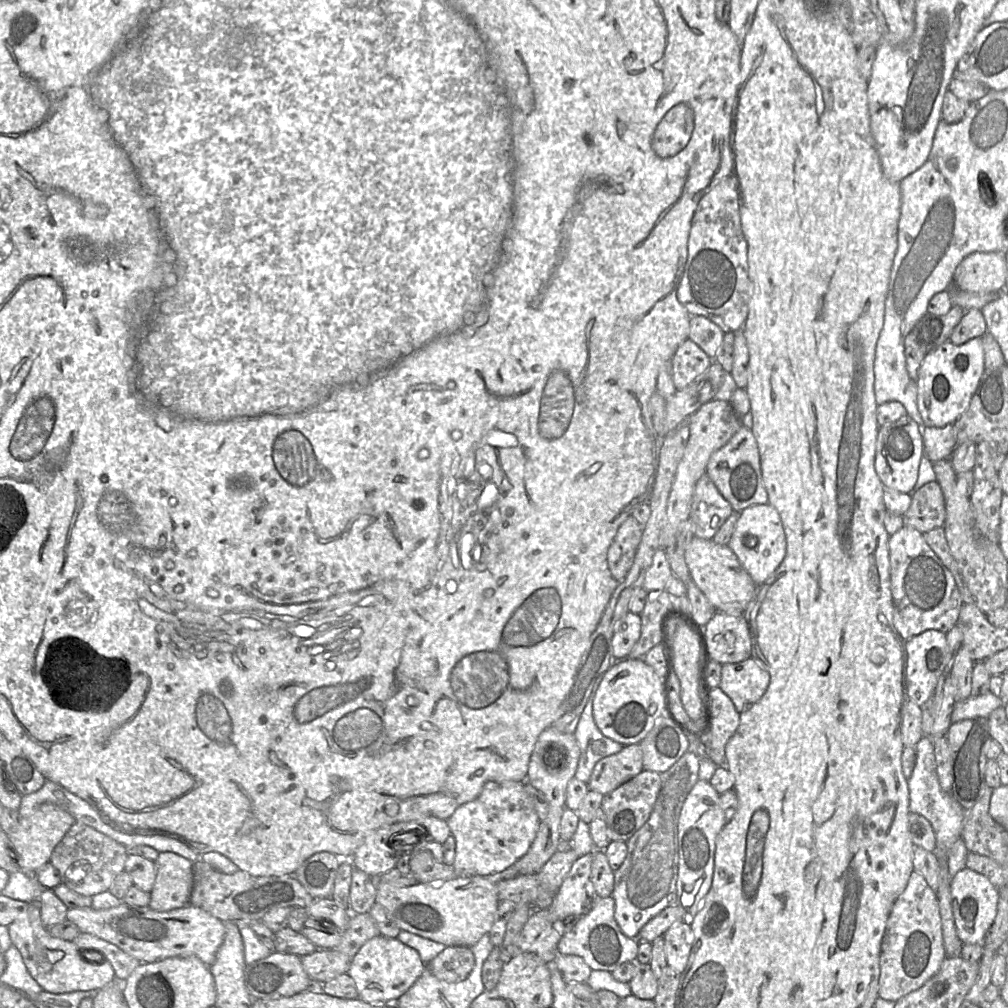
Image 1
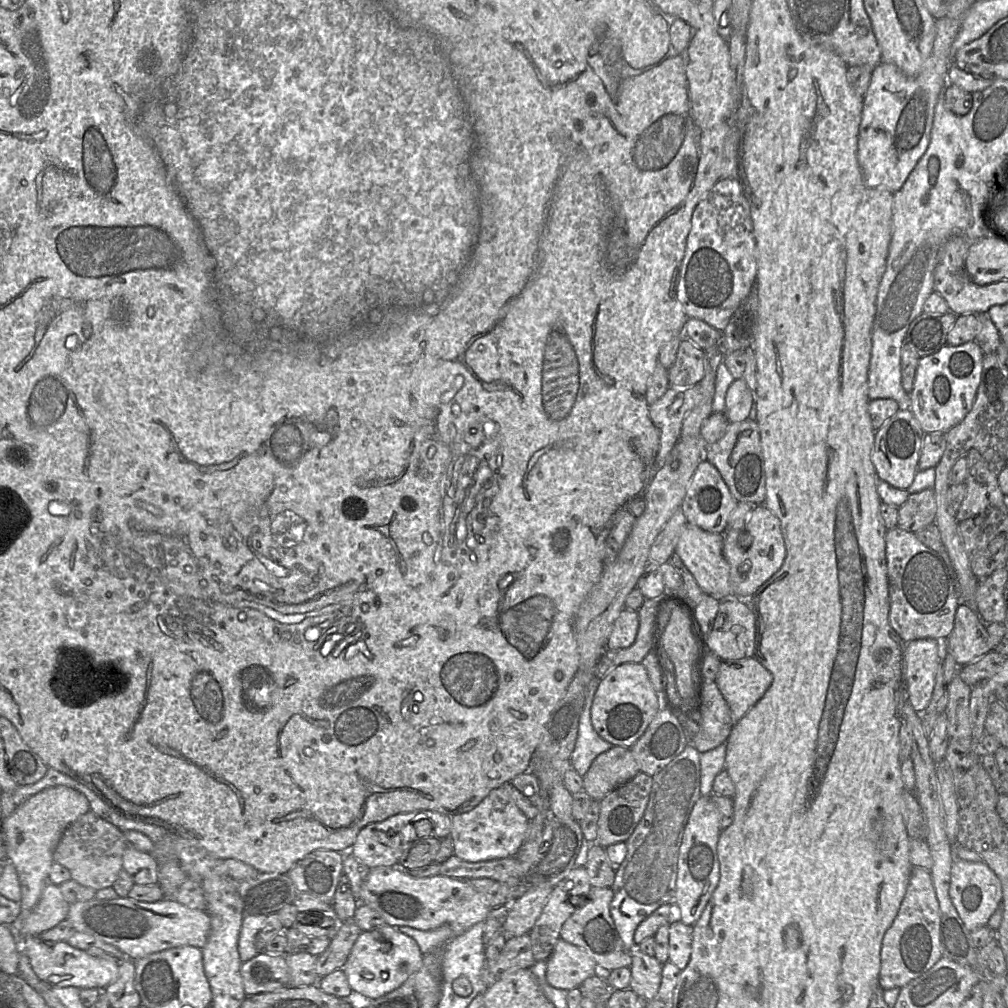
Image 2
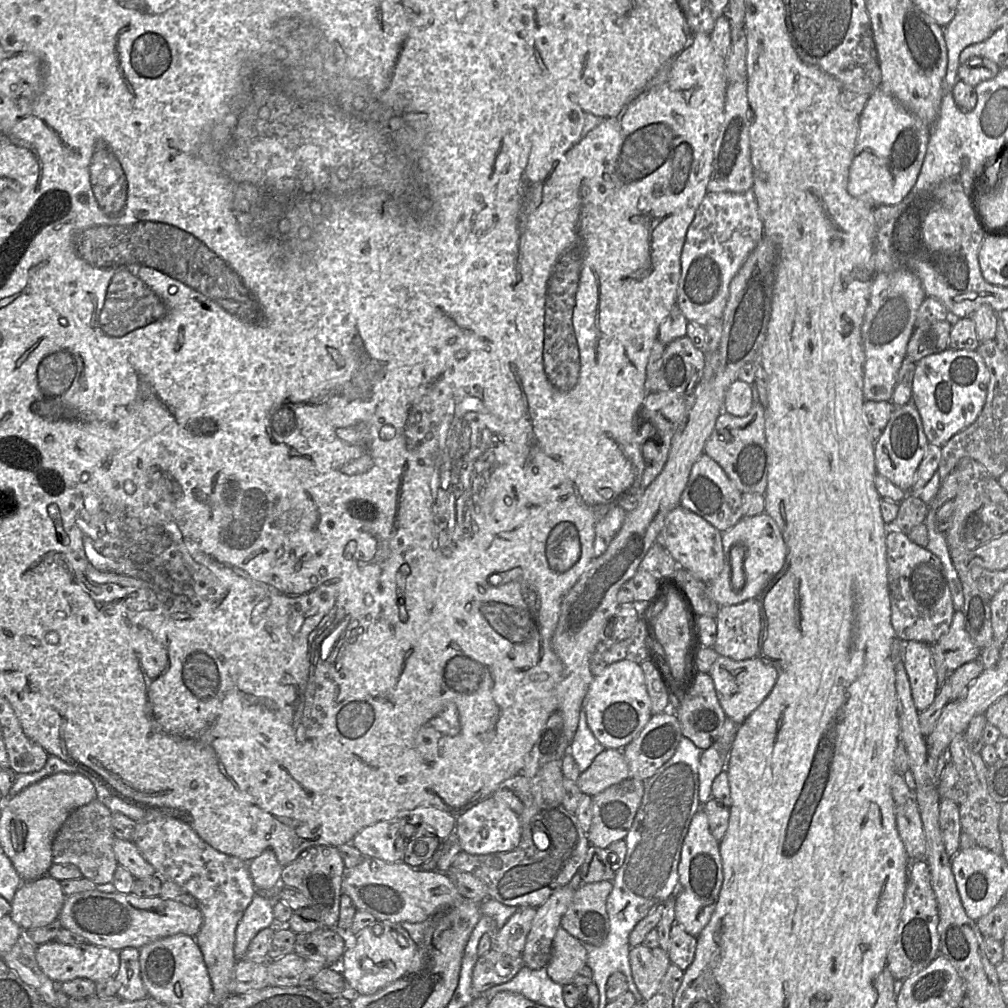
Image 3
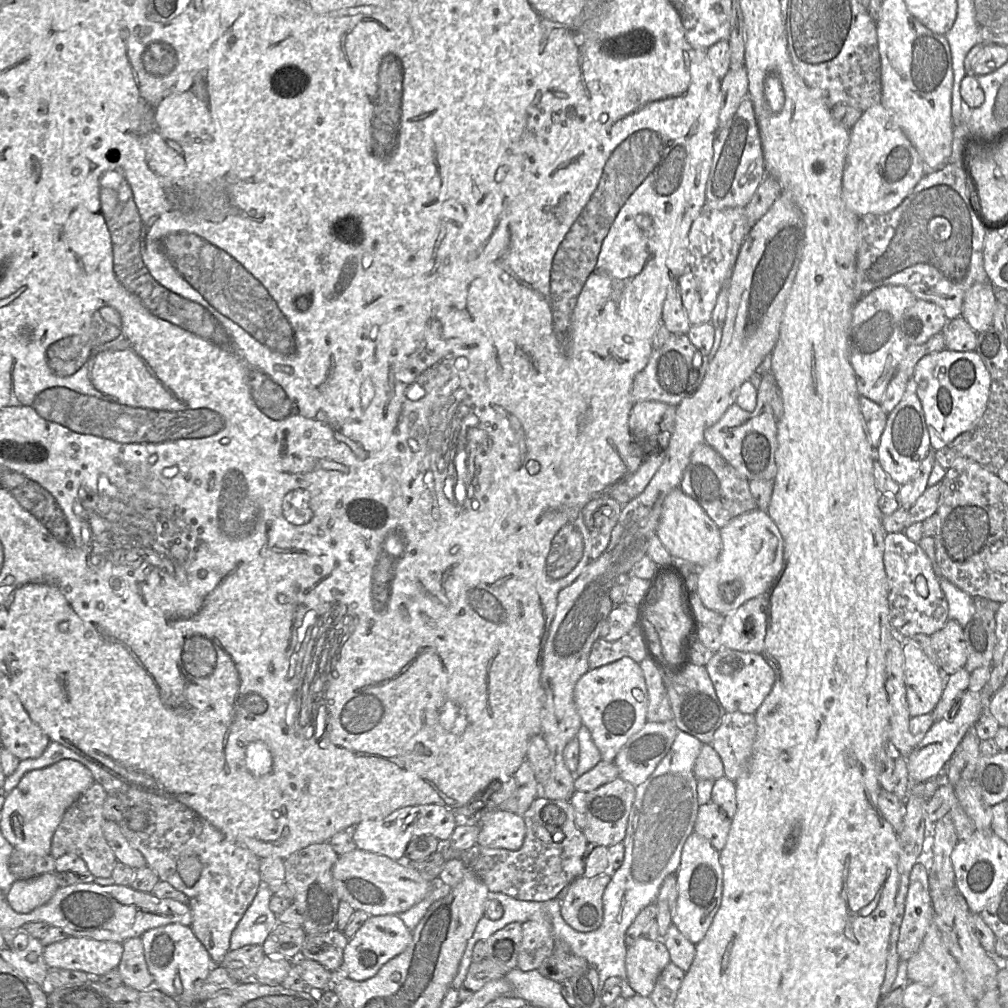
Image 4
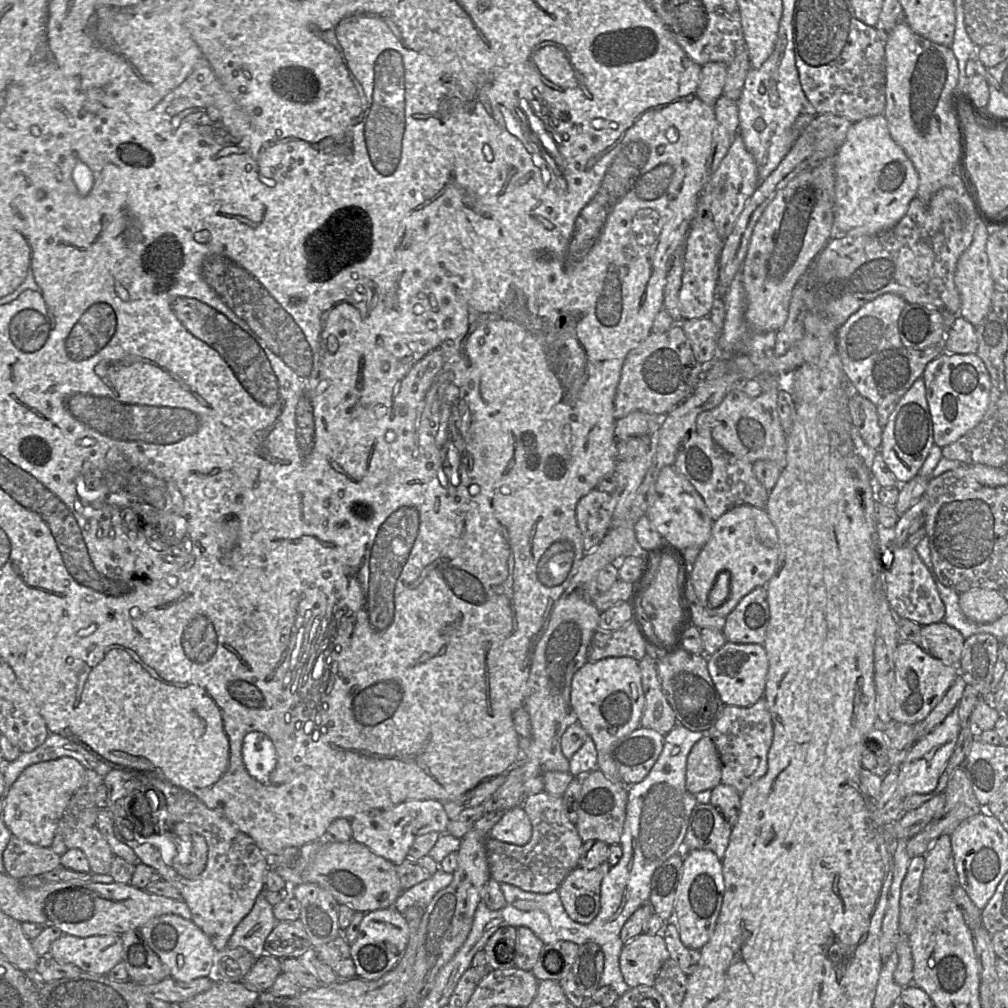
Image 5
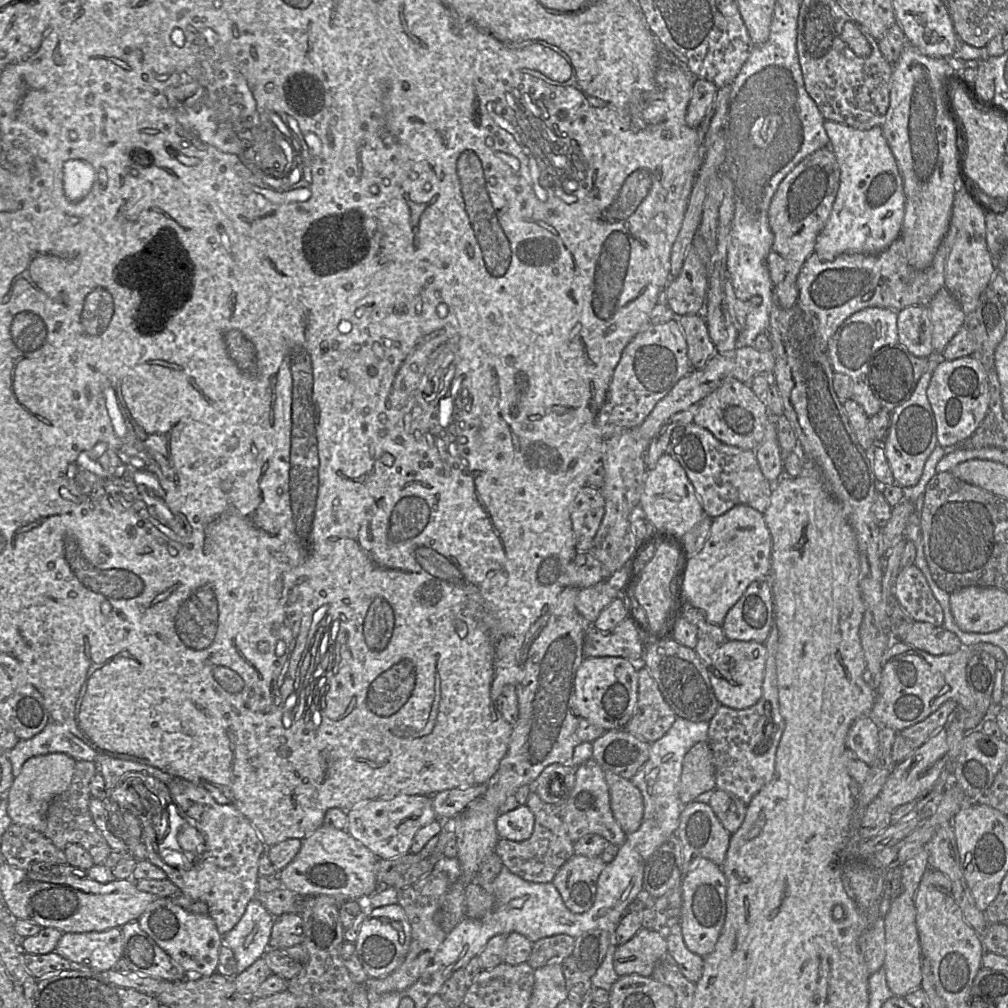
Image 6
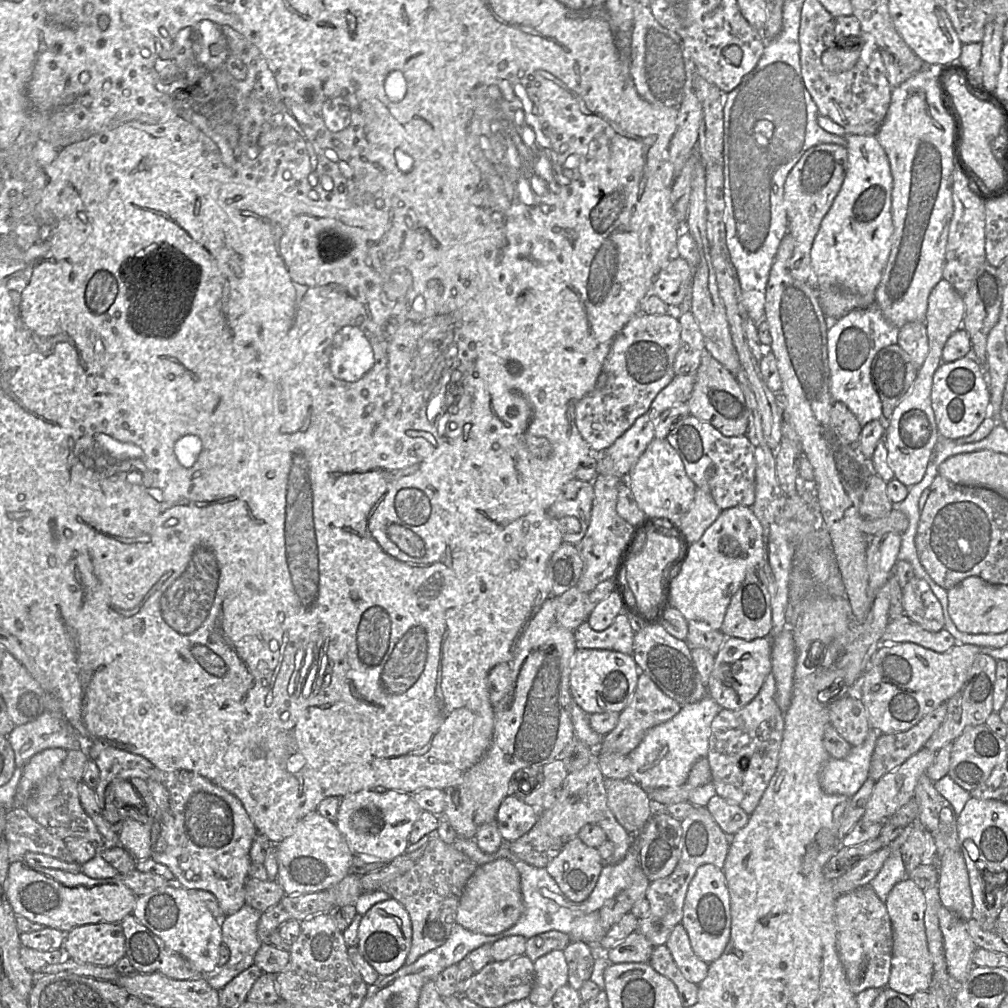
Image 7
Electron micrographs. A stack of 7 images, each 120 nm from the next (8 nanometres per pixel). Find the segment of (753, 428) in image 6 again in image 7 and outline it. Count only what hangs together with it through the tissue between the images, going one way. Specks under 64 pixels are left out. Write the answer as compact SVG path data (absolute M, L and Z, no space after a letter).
M706 348L702 352L701 363L695 373L695 383L687 402L690 414L711 424L724 436L745 435L749 423L749 409L735 375L713 358Z

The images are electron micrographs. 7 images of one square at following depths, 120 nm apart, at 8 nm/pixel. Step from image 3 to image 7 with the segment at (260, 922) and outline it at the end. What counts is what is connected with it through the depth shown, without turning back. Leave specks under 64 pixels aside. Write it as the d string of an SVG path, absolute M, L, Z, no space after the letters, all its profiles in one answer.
M250 905L221 920L222 943L230 950L228 962L210 975L205 975L209 985L220 991L242 971L254 964L256 952L263 944L257 935L262 913Z

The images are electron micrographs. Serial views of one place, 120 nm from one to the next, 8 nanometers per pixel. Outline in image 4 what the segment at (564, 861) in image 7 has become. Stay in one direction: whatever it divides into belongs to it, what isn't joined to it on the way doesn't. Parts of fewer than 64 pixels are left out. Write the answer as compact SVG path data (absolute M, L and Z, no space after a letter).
M611 870L592 878L580 876L568 887L561 901L561 915L578 932L597 930L603 922L603 893L611 880Z

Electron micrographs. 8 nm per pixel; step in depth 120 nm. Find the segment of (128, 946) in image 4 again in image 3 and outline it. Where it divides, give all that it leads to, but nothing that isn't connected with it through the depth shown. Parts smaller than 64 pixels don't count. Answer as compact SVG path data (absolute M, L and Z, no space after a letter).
M127 947L119 951L120 967L114 979L117 982L117 996L127 1000L136 1001L148 996L140 973L140 950Z

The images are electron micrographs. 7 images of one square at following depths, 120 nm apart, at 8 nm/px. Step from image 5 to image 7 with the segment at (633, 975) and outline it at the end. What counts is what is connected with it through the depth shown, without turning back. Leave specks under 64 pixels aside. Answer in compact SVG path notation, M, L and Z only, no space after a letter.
M634 931L606 953L610 964L647 963L653 950L651 942L639 931Z

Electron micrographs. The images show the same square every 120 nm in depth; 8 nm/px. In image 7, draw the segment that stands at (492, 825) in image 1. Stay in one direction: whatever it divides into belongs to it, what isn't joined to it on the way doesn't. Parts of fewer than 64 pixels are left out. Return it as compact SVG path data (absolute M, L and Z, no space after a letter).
M508 795L501 803L496 816L499 832L506 843L514 842L527 834L537 823L540 810L514 795Z

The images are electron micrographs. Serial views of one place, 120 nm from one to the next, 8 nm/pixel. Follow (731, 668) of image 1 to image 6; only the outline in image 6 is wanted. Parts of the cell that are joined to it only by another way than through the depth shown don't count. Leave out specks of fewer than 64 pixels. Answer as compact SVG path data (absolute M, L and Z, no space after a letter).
M725 640L719 645L708 666L710 683L719 704L735 710L747 709L758 702L762 695L767 649L755 641Z

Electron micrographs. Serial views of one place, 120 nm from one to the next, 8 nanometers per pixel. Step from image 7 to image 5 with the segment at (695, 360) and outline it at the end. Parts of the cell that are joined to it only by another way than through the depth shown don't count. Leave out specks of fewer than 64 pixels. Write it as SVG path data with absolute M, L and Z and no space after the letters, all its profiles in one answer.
M710 318L684 319L681 327L689 339L695 359L703 367L712 363L718 354L719 334Z

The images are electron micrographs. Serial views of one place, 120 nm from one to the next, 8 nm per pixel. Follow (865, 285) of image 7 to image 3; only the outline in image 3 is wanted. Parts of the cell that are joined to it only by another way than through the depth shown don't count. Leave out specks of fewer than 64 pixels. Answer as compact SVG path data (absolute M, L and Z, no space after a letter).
M879 88L859 116L859 132L849 169L848 193L873 206L894 205L912 190L923 164L930 127Z

